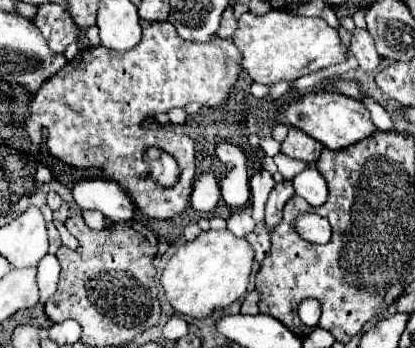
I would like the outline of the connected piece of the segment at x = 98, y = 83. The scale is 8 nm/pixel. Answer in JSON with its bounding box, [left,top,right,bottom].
[26,22,242,220]

